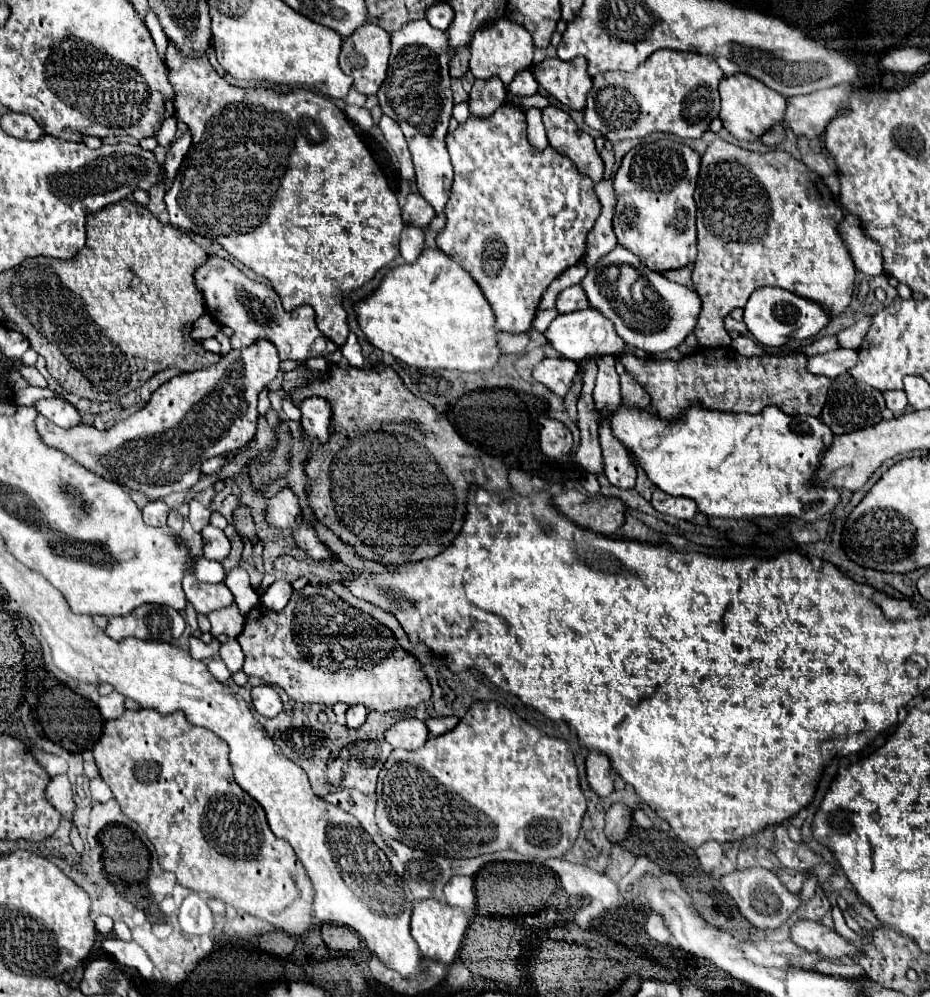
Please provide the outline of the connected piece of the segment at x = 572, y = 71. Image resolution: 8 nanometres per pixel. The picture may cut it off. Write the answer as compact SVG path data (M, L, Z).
M546 58L534 64L532 74L536 82L564 106L584 110L586 94L592 88L592 78L586 68L586 58L574 58L568 62L560 58Z

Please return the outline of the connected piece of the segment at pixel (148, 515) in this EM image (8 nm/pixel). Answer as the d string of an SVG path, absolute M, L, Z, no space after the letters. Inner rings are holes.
M150 500L142 508L142 516L148 526L164 526L166 518L168 518L168 504L164 504L160 500Z

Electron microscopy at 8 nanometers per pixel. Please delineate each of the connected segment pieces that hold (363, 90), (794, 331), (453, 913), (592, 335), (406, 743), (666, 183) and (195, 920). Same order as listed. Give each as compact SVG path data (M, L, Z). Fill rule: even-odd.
M366 24L366 26L360 26L350 38L344 40L342 52L340 52L340 68L344 74L354 78L354 84L352 84L354 90L358 90L364 96L370 96L378 92L380 84L386 78L388 56L390 56L390 34L376 24Z
M758 288L752 292L746 308L744 308L744 324L752 332L752 336L770 348L778 348L788 344L790 340L804 340L820 330L824 330L832 322L832 314L826 312L818 302L802 298L782 288Z
M418 900L414 904L412 938L416 940L422 956L428 958L428 960L450 966L458 948L460 948L460 944L462 944L466 928L468 928L468 916L458 908L452 908L444 902L438 902L438 900Z
M586 308L582 312L570 312L570 314L558 314L552 324L546 328L544 332L548 344L562 354L564 358L570 360L584 360L588 356L606 356L606 354L620 354L626 348L626 342L622 342L622 338L618 338L618 334L614 332L614 324L610 320L606 320L600 312L596 312L594 308Z
M404 718L386 732L386 740L394 748L402 748L402 750L422 748L424 742L428 740L428 736L430 736L430 732L428 732L426 724L418 718Z
M656 140L632 148L614 174L614 234L618 244L634 252L652 272L676 270L696 258L696 204L692 194L698 170L698 152L674 140Z
M192 892L180 906L178 910L178 920L180 926L186 934L192 936L202 936L202 934L210 934L214 930L214 918L212 918L212 910L208 908L208 904L196 894Z

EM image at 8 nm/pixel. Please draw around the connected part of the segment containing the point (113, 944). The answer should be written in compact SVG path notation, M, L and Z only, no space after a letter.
M108 938L104 940L104 950L112 954L120 964L136 968L144 978L152 978L154 964L136 942L122 942L118 938Z

